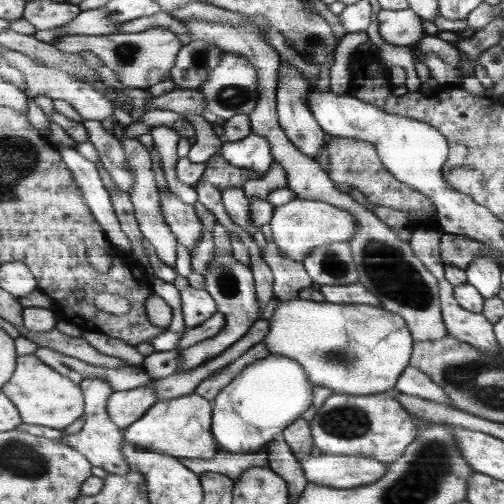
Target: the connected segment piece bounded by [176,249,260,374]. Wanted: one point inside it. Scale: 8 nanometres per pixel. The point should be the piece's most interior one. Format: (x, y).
(231, 284)

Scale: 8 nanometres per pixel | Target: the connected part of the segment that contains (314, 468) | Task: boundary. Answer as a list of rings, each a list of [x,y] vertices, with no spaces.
[[[360,455],[308,456],[300,460],[307,482],[337,489],[375,483],[387,474],[388,464]]]

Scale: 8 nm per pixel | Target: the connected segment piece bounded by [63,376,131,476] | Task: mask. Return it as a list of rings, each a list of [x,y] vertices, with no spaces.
[[[86,378],[82,382],[81,388],[85,393],[87,400],[86,415],[87,421],[83,429],[79,433],[67,434],[64,433],[64,442],[72,445],[74,448],[80,449],[93,463],[94,467],[101,467],[109,470],[111,473],[122,476],[130,474],[131,464],[126,460],[123,451],[123,442],[125,441],[124,429],[120,428],[119,424],[114,422],[109,411],[109,402],[112,395],[110,382],[102,380],[102,378]]]

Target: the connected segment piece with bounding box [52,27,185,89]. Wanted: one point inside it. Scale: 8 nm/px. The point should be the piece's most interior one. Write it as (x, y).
(142, 60)

